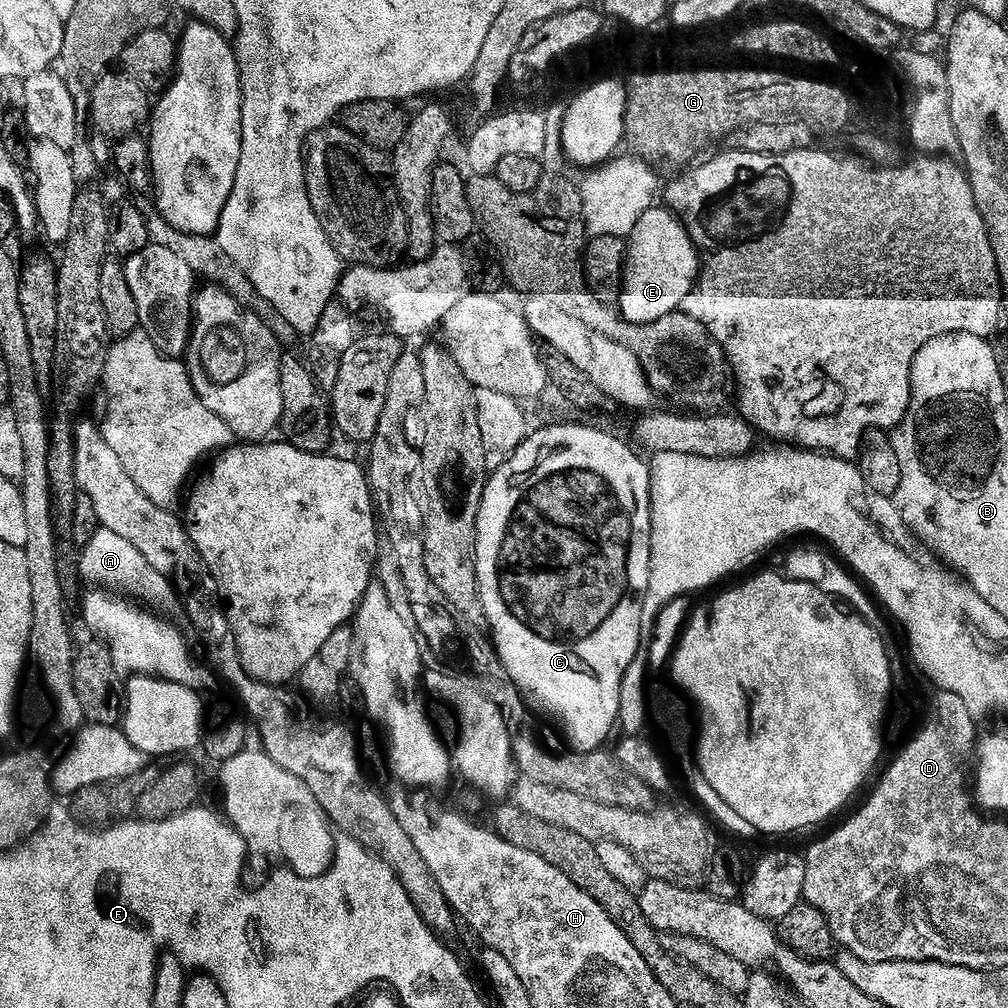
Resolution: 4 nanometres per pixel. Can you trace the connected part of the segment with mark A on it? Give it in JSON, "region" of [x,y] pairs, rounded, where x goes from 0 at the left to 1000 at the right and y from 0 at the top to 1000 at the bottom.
{"region":[[[99,523],[97,529],[89,538],[80,545],[79,560],[76,559],[78,574],[89,579],[88,582],[99,585],[110,585],[117,583],[131,589],[145,584],[145,595],[152,599],[155,606],[164,616],[171,618],[174,622],[181,623],[185,617],[184,600],[171,581],[167,572],[157,568],[149,558],[125,534]]]}

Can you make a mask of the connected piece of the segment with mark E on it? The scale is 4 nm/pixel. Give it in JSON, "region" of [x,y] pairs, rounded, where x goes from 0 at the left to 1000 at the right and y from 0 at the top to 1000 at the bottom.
{"region":[[[659,204],[643,206],[621,238],[619,277],[613,295],[615,313],[626,321],[644,321],[678,307],[679,297],[689,286],[695,265],[683,229],[670,213]]]}

